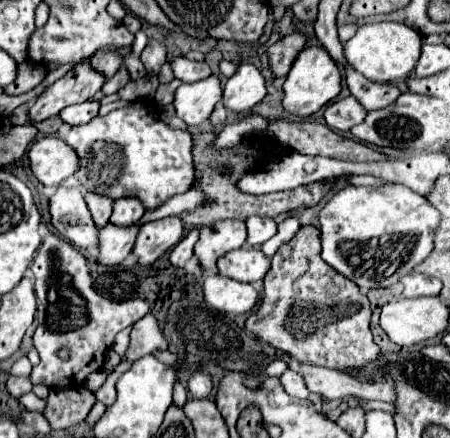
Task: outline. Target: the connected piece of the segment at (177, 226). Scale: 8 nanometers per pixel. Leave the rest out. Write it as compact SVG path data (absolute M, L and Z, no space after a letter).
M177 216L153 220L139 228L133 254L139 266L153 266L171 246L183 238L183 222Z

